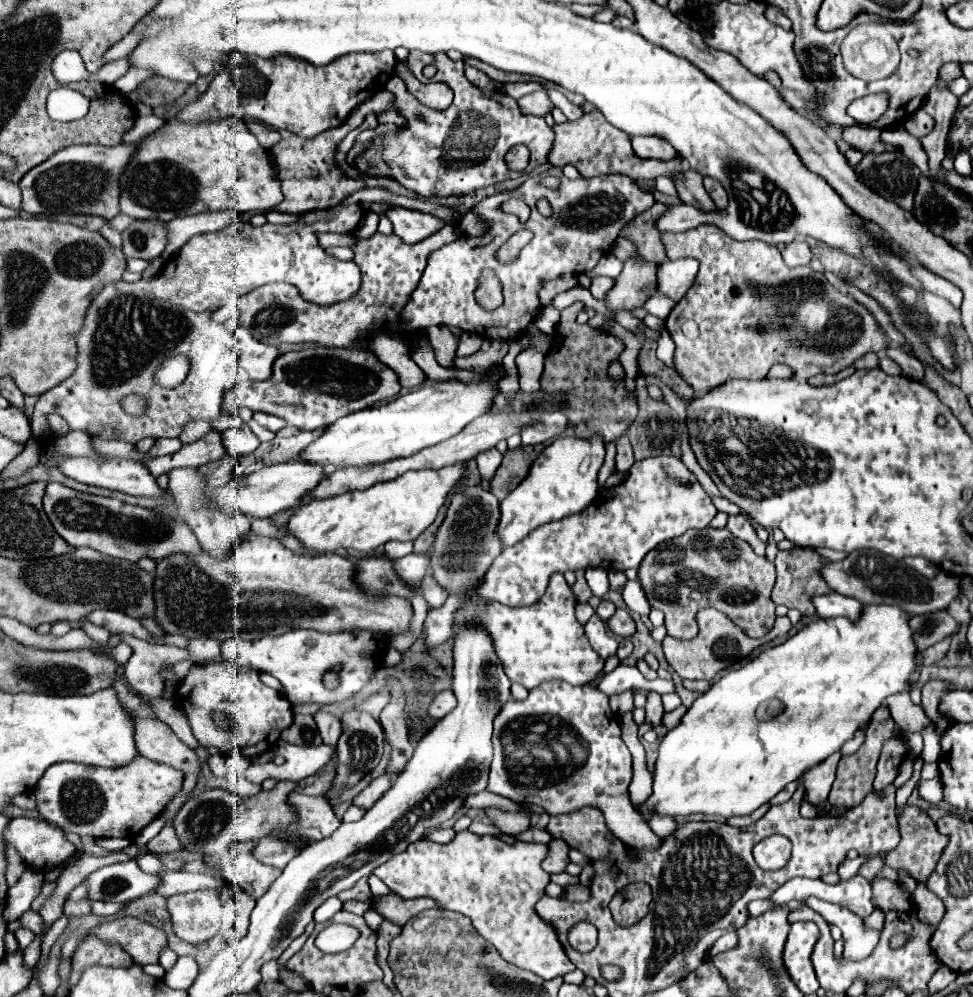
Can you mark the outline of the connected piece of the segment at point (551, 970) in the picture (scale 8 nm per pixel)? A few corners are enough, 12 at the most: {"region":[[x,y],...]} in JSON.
{"region":[[422,838],[374,874],[468,916],[510,964],[572,972],[534,904],[546,844]]}

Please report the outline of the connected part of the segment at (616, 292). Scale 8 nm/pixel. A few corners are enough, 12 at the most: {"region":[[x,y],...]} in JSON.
{"region":[[656,262],[624,264],[606,296],[632,310],[656,292]]}

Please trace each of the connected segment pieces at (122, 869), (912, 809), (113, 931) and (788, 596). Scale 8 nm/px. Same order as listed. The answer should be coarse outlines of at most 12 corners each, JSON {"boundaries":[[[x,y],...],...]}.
{"boundaries":[[[136,860],[86,878],[88,898],[130,902],[158,892],[160,878]],[[918,806],[902,808],[886,864],[918,882],[934,872],[948,838]],[[138,918],[90,934],[120,944],[136,964],[156,964],[166,934]],[[812,550],[778,552],[774,604],[816,616],[812,596],[830,592]]]}

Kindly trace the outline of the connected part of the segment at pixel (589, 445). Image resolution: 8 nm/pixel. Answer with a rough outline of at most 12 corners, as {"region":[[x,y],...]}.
{"region":[[558,438],[500,502],[514,546],[582,512],[598,494],[606,448]]}

